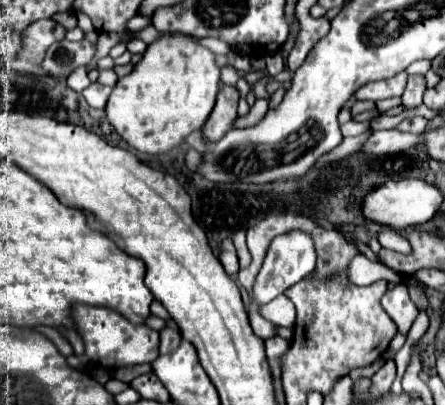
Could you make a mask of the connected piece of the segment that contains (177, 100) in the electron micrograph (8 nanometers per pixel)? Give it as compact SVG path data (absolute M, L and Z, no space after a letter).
M164 32L148 44L142 60L132 72L118 78L106 114L116 132L136 150L158 156L178 146L190 132L200 130L214 108L220 82L216 56L198 44L194 36Z

